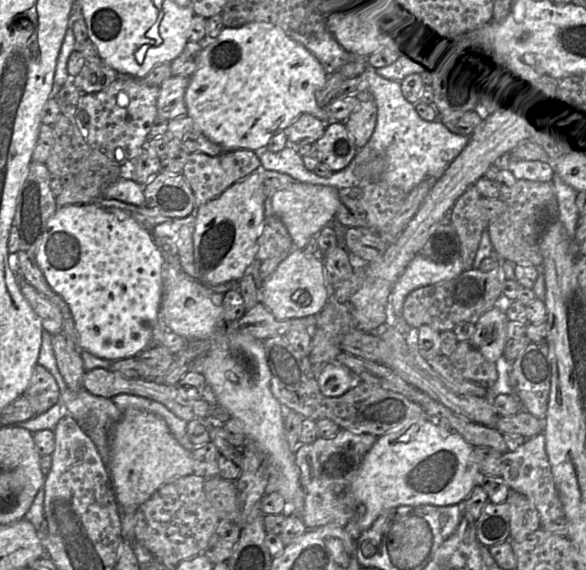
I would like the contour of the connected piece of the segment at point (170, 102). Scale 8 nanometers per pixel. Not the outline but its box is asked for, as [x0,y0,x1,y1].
[157,76,190,120]

